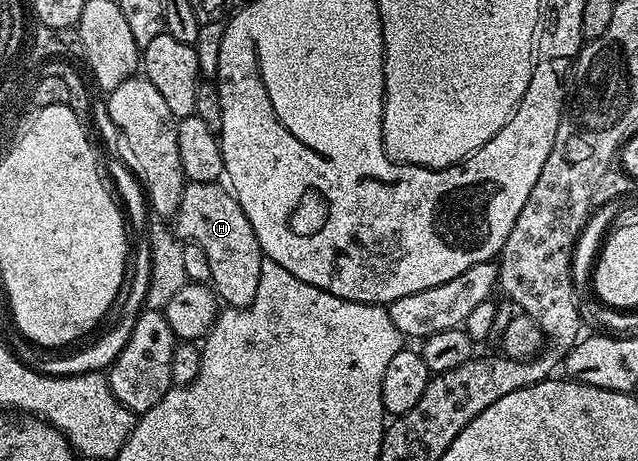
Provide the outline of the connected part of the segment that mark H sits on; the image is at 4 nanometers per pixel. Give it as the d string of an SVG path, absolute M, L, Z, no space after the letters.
M187 182L180 208L172 216L172 230L179 239L199 245L204 250L211 269L212 289L227 307L250 306L252 300L256 300L256 288L260 288L260 268L264 255L256 240L256 232L252 232L252 224L248 224L248 216L244 216L240 204L225 185L218 182Z

